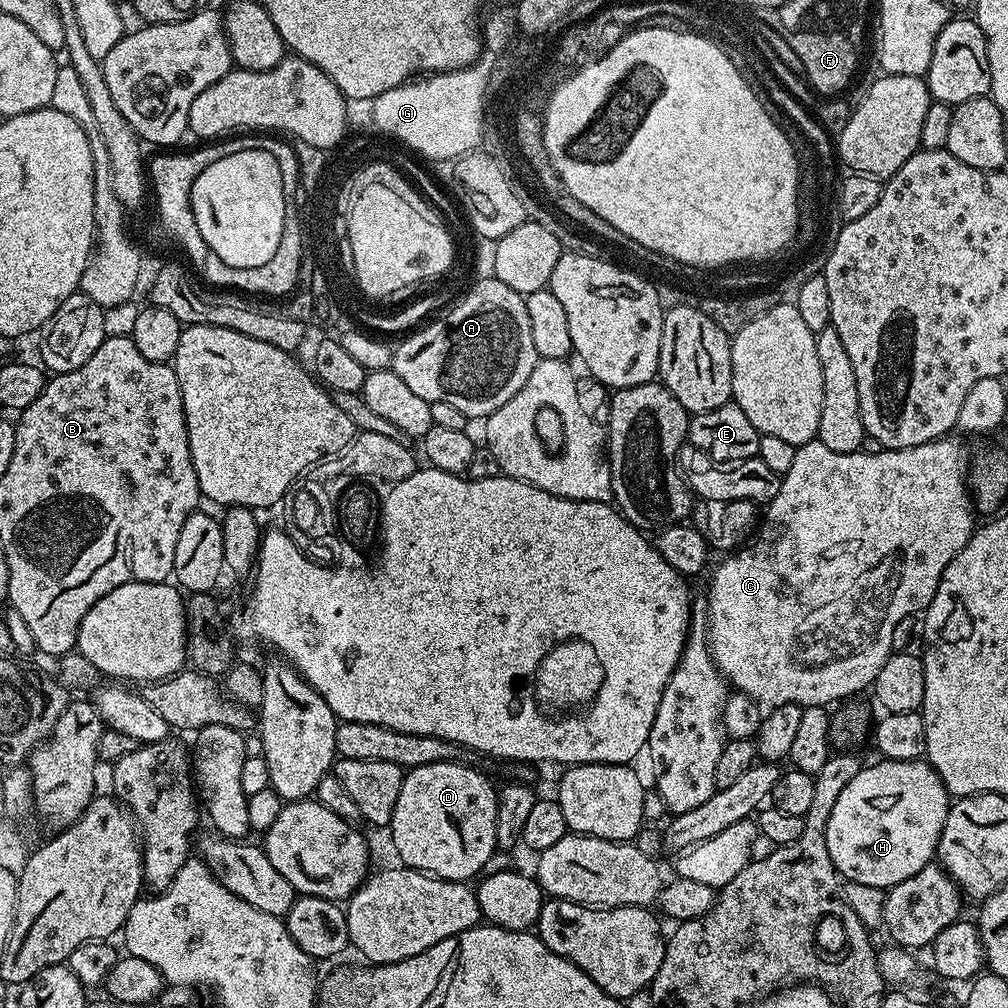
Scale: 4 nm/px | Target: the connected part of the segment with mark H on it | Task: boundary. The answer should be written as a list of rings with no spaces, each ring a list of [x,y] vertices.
[[[877,759],[877,764],[861,767],[858,774],[842,789],[834,810],[830,810],[830,822],[826,822],[824,837],[826,850],[834,862],[837,873],[845,881],[853,880],[866,886],[893,888],[898,882],[906,882],[918,870],[933,863],[936,847],[946,822],[950,797],[942,778],[932,769],[927,759],[885,760]]]

